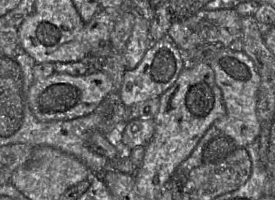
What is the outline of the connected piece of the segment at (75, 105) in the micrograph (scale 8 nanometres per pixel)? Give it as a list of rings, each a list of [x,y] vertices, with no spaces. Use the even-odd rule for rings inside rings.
[[[102,71],[81,76],[53,73],[46,79],[34,81],[28,90],[26,100],[31,112],[40,121],[71,120],[95,111],[112,91],[112,81]]]

